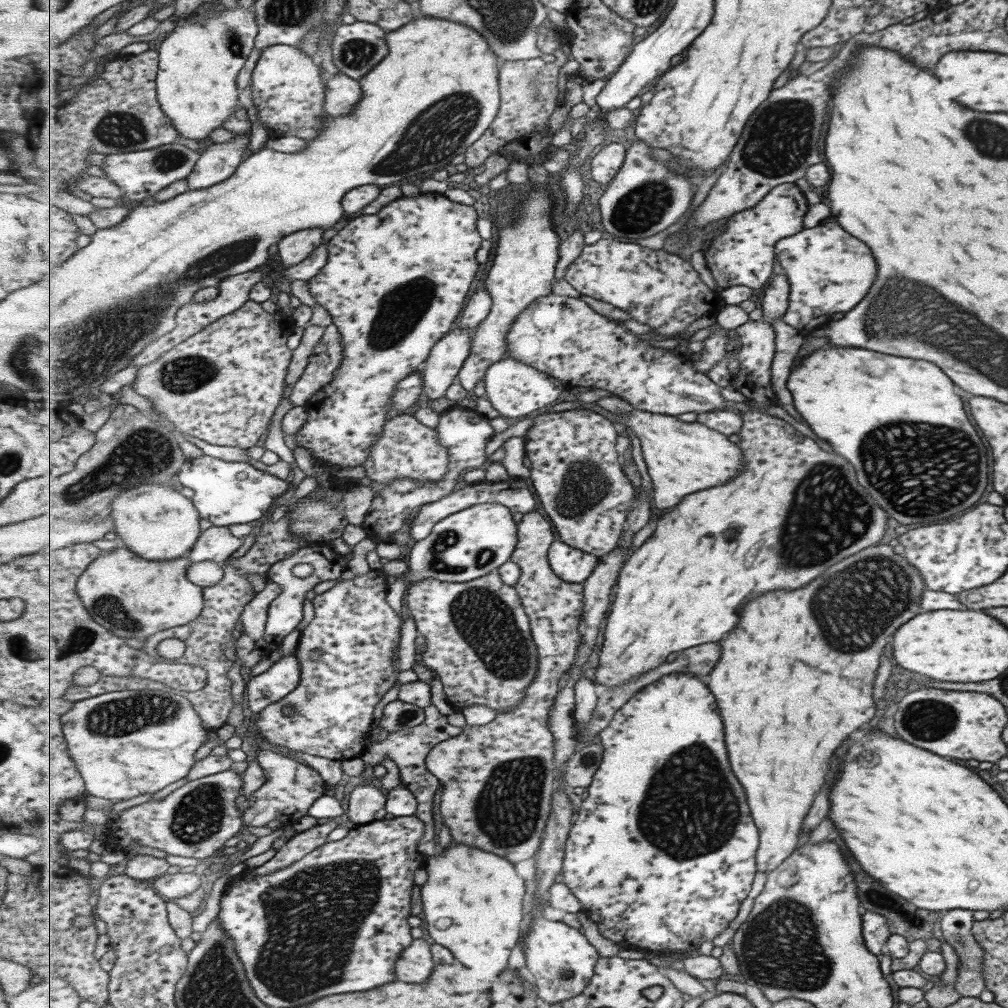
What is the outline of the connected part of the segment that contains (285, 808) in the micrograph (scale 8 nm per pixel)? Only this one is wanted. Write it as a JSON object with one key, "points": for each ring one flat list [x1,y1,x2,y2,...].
{"points":[[265,747,255,758,262,766,267,783,250,797,250,806,244,811,245,826,261,828,273,820,279,820,282,825,291,825,309,815,311,806,325,794,327,782,322,774,306,763,291,758,285,751]]}

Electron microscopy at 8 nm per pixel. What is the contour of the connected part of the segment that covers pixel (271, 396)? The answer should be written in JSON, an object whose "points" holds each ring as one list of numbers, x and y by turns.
{"points":[[250,299,241,309,213,322,166,352,163,356,167,356,167,362,165,358,159,358,157,362,140,367,133,389,151,402,154,409,152,418,155,421,157,417,165,418,173,425,174,432,189,434,217,446,253,448,259,444,261,436,270,430,285,397,286,387,291,384,288,374,294,350,287,346,287,340,295,332,295,326,293,315,278,311,271,314,263,310,260,302]]}

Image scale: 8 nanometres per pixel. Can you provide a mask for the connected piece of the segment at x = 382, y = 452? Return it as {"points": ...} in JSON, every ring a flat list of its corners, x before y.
{"points":[[399,414,387,422,381,438,371,446,371,456,363,466,368,478,383,484,391,484,399,478,413,478,419,482,443,480,449,472,449,447,439,441,439,432,412,414]]}

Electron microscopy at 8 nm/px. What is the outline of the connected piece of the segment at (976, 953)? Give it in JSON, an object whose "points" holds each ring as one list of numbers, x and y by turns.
{"points":[[959,908,947,910,939,920,939,930,945,943,953,948,957,956,953,989,965,997,977,997,986,989,981,973,983,949,971,933,972,913,971,910]]}

